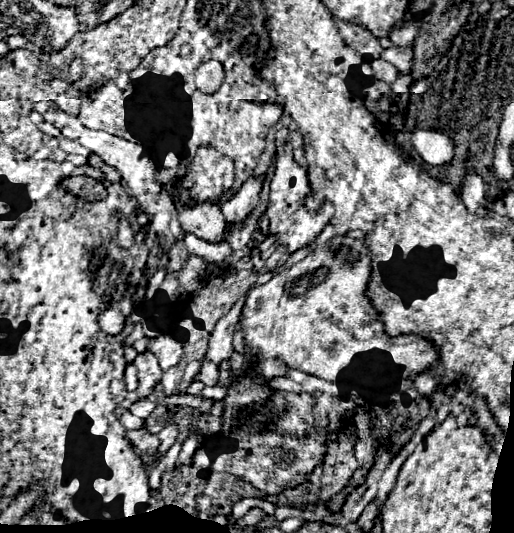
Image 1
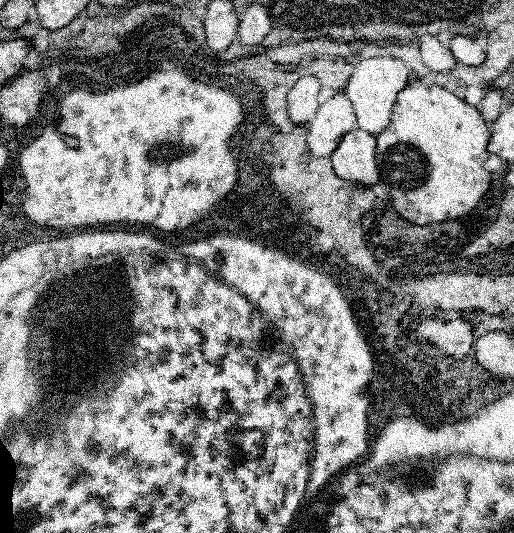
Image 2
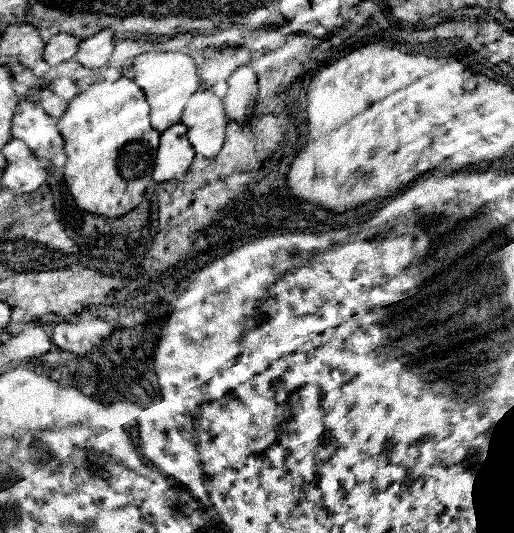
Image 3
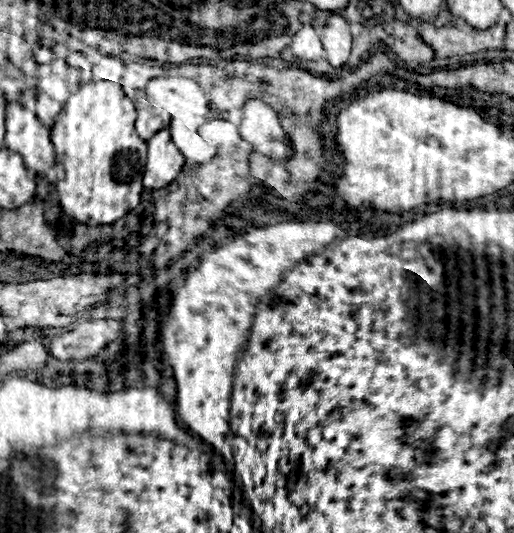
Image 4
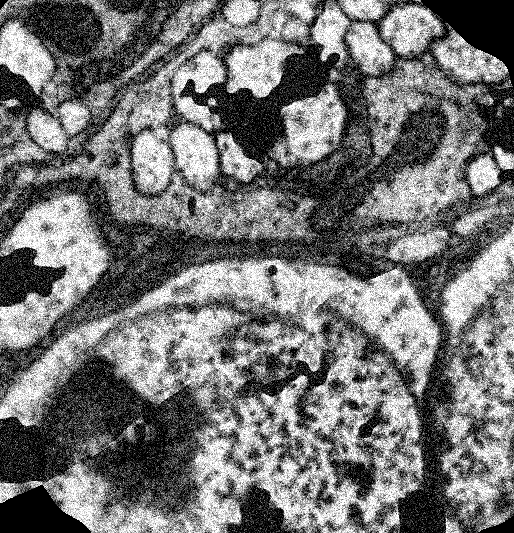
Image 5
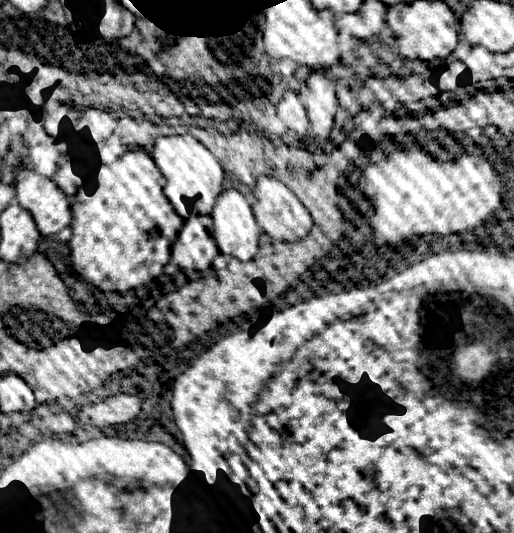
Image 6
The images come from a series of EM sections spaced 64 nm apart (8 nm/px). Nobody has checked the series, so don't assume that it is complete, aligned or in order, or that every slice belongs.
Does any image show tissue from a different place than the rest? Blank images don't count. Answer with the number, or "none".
1

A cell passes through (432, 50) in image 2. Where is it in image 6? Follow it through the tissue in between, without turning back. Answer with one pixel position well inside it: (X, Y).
(94, 125)

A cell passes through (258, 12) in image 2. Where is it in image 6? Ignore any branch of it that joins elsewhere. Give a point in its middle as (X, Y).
(292, 114)

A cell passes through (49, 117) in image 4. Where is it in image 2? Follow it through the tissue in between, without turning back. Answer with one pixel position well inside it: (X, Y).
(490, 109)

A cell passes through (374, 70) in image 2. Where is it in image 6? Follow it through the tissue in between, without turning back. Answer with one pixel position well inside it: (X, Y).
(193, 171)

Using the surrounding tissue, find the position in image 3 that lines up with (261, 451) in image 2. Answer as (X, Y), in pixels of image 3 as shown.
(259, 466)

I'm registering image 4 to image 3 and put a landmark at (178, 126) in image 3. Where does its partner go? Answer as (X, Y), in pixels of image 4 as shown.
(165, 129)

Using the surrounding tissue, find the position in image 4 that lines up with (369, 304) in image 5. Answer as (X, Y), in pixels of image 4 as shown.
(215, 345)

